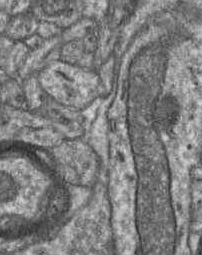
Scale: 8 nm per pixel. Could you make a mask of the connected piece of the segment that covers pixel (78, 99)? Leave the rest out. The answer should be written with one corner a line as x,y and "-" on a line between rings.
59,59
41,69
37,77
49,97
69,108
83,110
101,96
100,77
94,68
84,69

